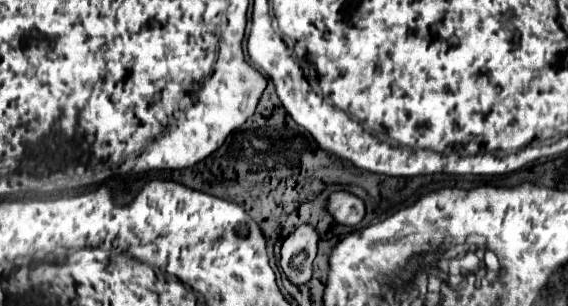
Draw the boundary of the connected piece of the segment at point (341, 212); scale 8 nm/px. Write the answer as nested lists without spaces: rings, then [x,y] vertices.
[[[333,193],[329,197],[329,211],[341,225],[357,225],[365,215],[365,205],[351,193]]]

